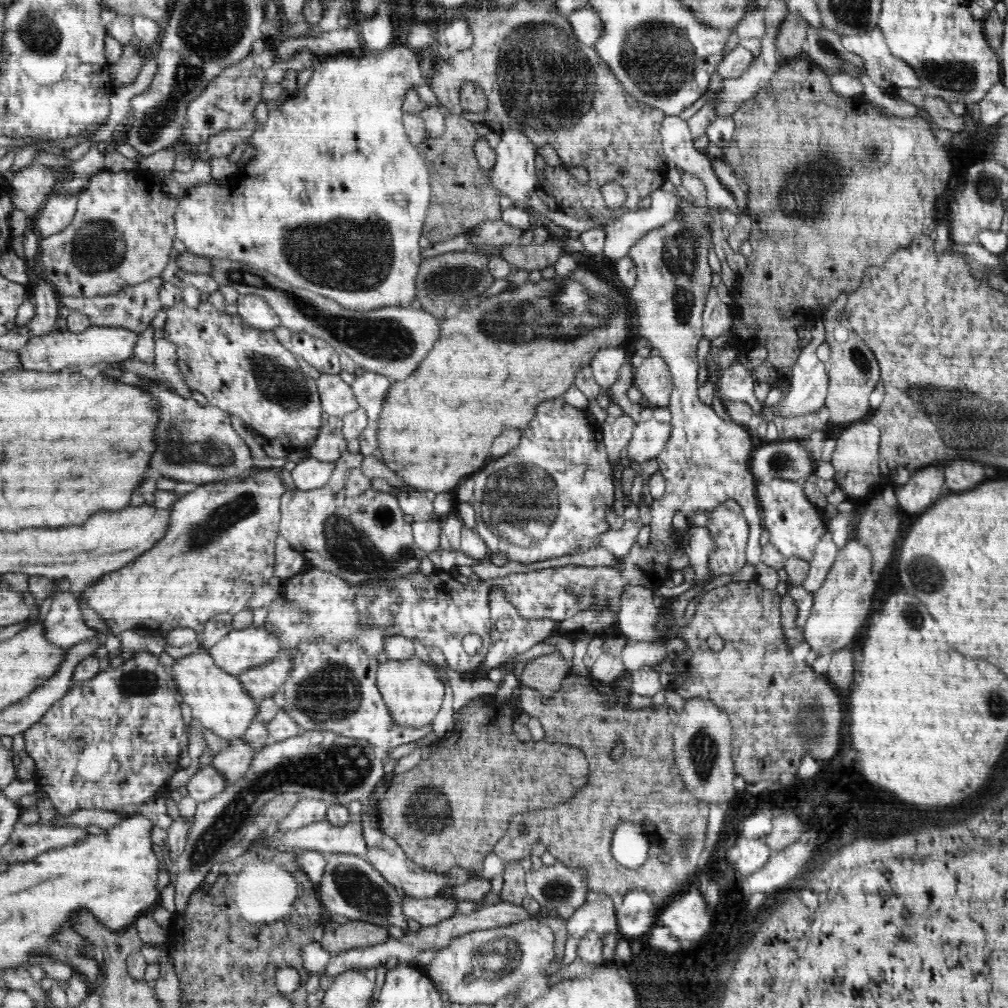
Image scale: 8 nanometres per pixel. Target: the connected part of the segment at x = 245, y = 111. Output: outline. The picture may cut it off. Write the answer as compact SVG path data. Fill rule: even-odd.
M265 49L260 54L251 52L243 61L227 66L214 77L209 85L198 95L198 98L188 104L186 122L181 141L186 145L208 143L210 136L215 136L224 130L240 130L252 121L251 115L261 100L261 92L265 83L266 70L274 64L273 50Z

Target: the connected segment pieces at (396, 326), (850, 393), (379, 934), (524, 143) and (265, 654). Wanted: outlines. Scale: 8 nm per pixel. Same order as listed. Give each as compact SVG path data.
M209 258L211 277L219 284L232 286L239 294L263 296L278 313L280 326L293 333L307 332L324 339L338 352L350 356L366 371L388 377L391 383L403 381L414 372L432 350L440 334L438 317L424 310L402 305L386 306L378 310L353 311L342 308L335 300L321 294L290 286L267 270L232 261L228 258Z
M840 294L822 316L824 326L827 327L825 340L829 343L830 348L830 358L826 364L829 370L829 387L827 388L824 411L830 412L825 415L831 423L851 425L872 416L868 396L874 390L874 386L880 382L880 365L878 365L876 355L854 330L848 331L848 338L844 342L833 335L834 327L848 327L849 321L844 310L847 298L848 294Z
M350 920L347 923L335 923L330 921L325 923L324 935L319 943L331 956L336 956L346 950L382 944L389 937L385 927L370 922Z
M507 130L501 132L501 140L495 147L496 165L492 171L486 171L488 185L494 188L498 196L508 196L514 202L514 206L520 209L530 209L528 194L538 188L537 171L535 168L536 145L529 141L522 130Z
M266 625L246 628L246 630L234 630L223 636L207 653L212 656L215 664L226 674L238 676L244 670L264 667L271 664L281 652L280 639L267 628Z

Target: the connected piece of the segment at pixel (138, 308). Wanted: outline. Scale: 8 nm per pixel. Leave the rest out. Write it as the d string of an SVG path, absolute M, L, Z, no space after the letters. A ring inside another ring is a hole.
M154 277L144 282L124 287L117 293L94 297L74 297L59 295L60 307L65 312L72 312L86 316L89 324L101 327L120 327L130 329L142 334L150 327L152 320L156 318L156 312L163 308L160 300L160 286L164 284L162 277Z

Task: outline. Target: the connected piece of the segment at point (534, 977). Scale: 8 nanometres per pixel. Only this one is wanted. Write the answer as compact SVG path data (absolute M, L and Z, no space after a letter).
M526 918L520 922L514 922L508 926L490 928L490 930L474 930L463 936L456 936L450 940L448 946L438 949L437 956L428 966L422 968L432 979L438 992L447 992L450 1002L461 1003L463 1007L486 1002L502 1002L510 990L517 990L517 998L522 1002L534 1002L534 998L542 998L548 989L547 979L550 974L547 970L554 970L554 962L558 964L558 970L565 968L562 960L558 962L558 950L554 950L554 933L542 920Z

